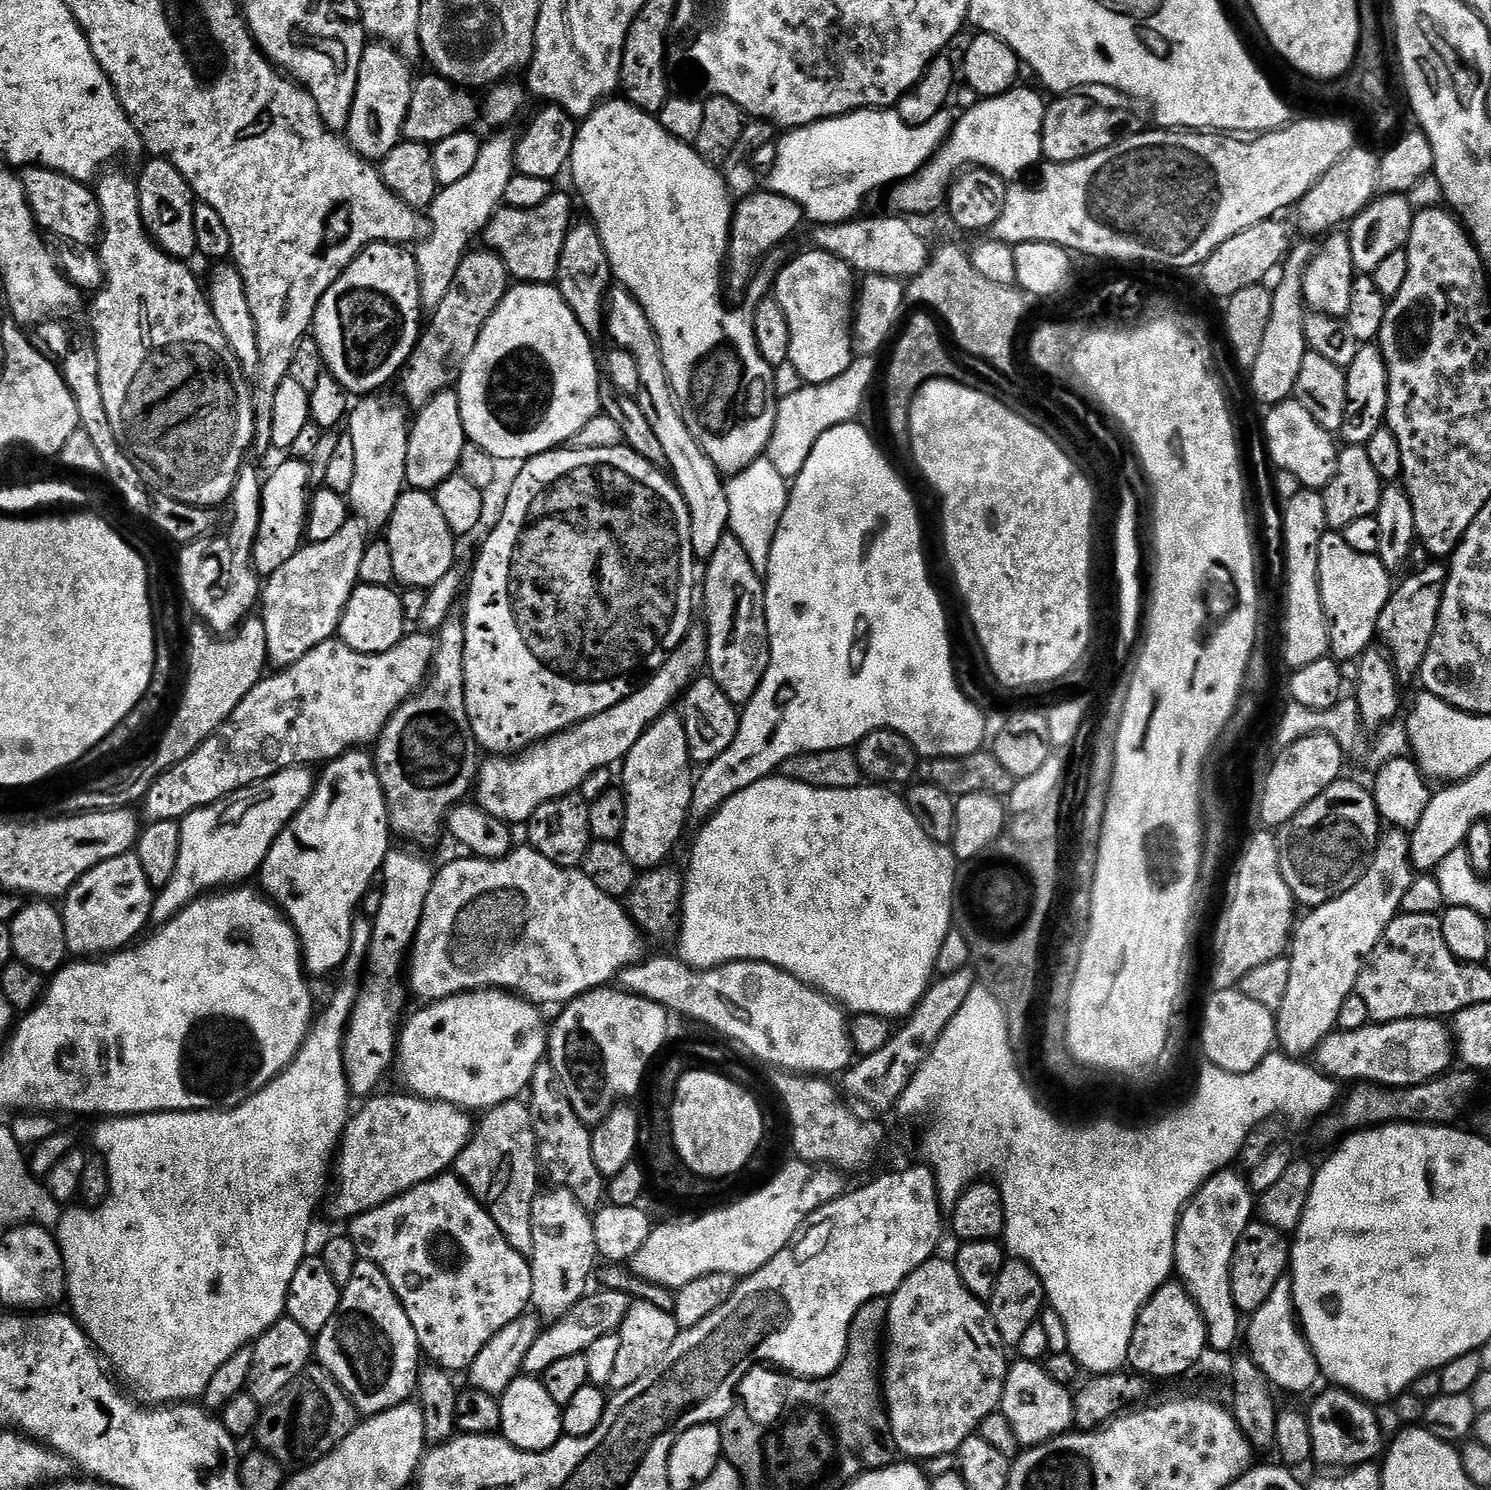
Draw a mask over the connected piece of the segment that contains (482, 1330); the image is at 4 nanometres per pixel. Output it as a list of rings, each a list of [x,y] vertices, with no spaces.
[[[455,1174],[436,1176],[432,1180],[422,1182],[401,1196],[395,1196],[392,1200],[386,1201],[376,1209],[352,1218],[348,1226],[347,1235],[351,1236],[358,1254],[363,1259],[374,1262],[374,1266],[378,1266],[378,1270],[386,1274],[394,1294],[400,1299],[400,1305],[404,1307],[410,1318],[410,1326],[414,1326],[414,1334],[418,1334],[421,1353],[427,1359],[429,1356],[432,1359],[429,1361],[437,1368],[444,1368],[453,1374],[463,1373],[474,1362],[474,1358],[478,1358],[482,1346],[486,1346],[486,1342],[490,1342],[490,1338],[494,1338],[494,1334],[498,1334],[502,1326],[510,1326],[514,1318],[525,1315],[529,1311],[532,1302],[532,1266],[529,1257],[518,1254],[518,1250],[514,1250],[514,1246],[506,1242],[502,1230],[494,1226],[494,1218],[490,1218],[487,1210],[475,1200],[470,1189]]]

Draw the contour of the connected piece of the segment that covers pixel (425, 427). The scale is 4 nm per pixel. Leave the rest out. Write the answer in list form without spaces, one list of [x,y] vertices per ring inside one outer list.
[[[459,391],[440,392],[424,408],[415,413],[408,433],[408,453],[406,454],[406,484],[409,489],[432,492],[446,478],[457,475],[462,458],[462,450],[466,443],[462,410],[460,409]]]

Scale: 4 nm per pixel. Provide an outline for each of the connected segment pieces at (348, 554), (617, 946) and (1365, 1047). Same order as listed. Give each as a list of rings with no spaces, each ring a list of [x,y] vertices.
[[[349,518],[346,526],[334,534],[334,538],[326,538],[326,542],[317,544],[308,542],[296,551],[294,558],[282,566],[273,576],[267,577],[266,583],[262,588],[262,608],[264,604],[264,613],[262,619],[266,626],[266,646],[268,647],[269,661],[277,669],[288,668],[298,658],[302,658],[314,646],[322,642],[333,639],[337,635],[340,619],[344,613],[344,607],[348,604],[350,594],[358,587],[360,575],[358,566],[362,562],[362,554],[366,543],[366,528],[361,521],[355,518]]]
[[[530,846],[523,847],[513,847],[512,851],[501,860],[479,858],[452,860],[441,872],[439,869],[433,875],[430,894],[426,898],[426,906],[422,910],[422,922],[418,926],[418,934],[414,938],[410,959],[406,964],[407,987],[410,989],[411,995],[413,992],[420,1002],[445,1000],[463,992],[477,992],[479,988],[502,988],[506,992],[523,996],[525,1000],[531,1000],[537,1006],[545,1006],[544,1004],[563,1006],[570,1000],[577,1000],[582,994],[611,985],[622,970],[645,959],[646,937],[636,927],[631,916],[628,915],[627,907],[617,897],[602,894],[602,890],[598,890],[598,886],[594,886],[594,882],[590,882],[590,878],[586,878],[586,874],[580,868],[563,868],[550,862],[550,858],[538,854]]]
[[[1414,1018],[1413,1020],[1395,1020],[1389,1024],[1367,1023],[1363,1028],[1344,1032],[1334,1030],[1316,1047],[1314,1053],[1315,1067],[1325,1076],[1332,1077],[1337,1082],[1371,1082],[1385,1088],[1413,1088],[1416,1084],[1426,1084],[1429,1080],[1444,1075],[1453,1067],[1454,1036],[1443,1019]]]

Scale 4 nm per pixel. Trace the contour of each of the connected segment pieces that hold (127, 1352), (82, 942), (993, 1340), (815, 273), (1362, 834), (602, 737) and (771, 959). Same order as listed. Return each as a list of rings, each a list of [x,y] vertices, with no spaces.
[[[357,914],[352,919],[350,954],[338,973],[338,979],[344,985],[329,998],[328,1005],[321,1012],[319,1009],[312,1027],[308,1029],[308,1037],[304,1039],[300,1053],[292,1059],[290,1067],[279,1072],[265,1088],[258,1090],[258,1094],[236,1108],[211,1112],[151,1112],[145,1116],[108,1118],[101,1123],[104,1125],[100,1128],[99,1155],[108,1165],[108,1197],[103,1204],[79,1206],[80,1208],[72,1208],[69,1212],[67,1209],[61,1215],[54,1235],[64,1259],[64,1273],[68,1276],[66,1300],[69,1305],[72,1303],[71,1315],[83,1328],[101,1357],[110,1364],[112,1360],[114,1372],[116,1367],[115,1375],[125,1385],[128,1383],[133,1388],[131,1391],[149,1405],[168,1406],[173,1402],[199,1401],[206,1386],[210,1386],[210,1378],[214,1378],[214,1373],[225,1364],[226,1358],[249,1347],[285,1315],[290,1281],[294,1279],[294,1270],[298,1270],[309,1251],[308,1231],[312,1228],[312,1215],[315,1214],[316,1207],[324,1196],[324,1187],[328,1184],[328,1163],[333,1163],[334,1153],[350,1119],[350,1093],[344,1073],[344,1036],[348,1033],[348,1023],[356,1008],[357,985],[361,983],[362,973],[366,968],[372,941],[372,922],[371,915]]]
[[[135,851],[94,866],[62,900],[69,953],[76,958],[100,958],[129,947],[141,935],[139,932],[149,927],[153,899],[154,890]]]
[[[940,1259],[918,1266],[888,1302],[882,1395],[896,1451],[912,1462],[959,1452],[982,1418],[1000,1408],[1010,1367],[989,1305],[966,1290],[951,1259]]]
[[[811,250],[796,256],[774,276],[774,298],[790,322],[788,364],[804,384],[821,384],[838,378],[852,364],[852,317],[858,295],[858,276],[842,258]]]
[[[1341,778],[1322,790],[1314,802],[1298,810],[1275,833],[1282,878],[1286,878],[1286,886],[1290,886],[1297,905],[1308,904],[1313,909],[1346,894],[1372,863],[1381,835],[1382,821],[1371,791],[1365,785],[1363,788]]]
[[[693,623],[688,633],[682,638],[682,642],[662,662],[657,672],[647,677],[635,692],[630,693],[618,706],[610,706],[610,710],[602,710],[602,714],[594,714],[582,722],[578,722],[573,728],[567,728],[556,736],[549,736],[547,740],[524,749],[519,754],[492,754],[481,763],[474,785],[474,800],[480,807],[486,809],[494,818],[505,820],[509,826],[523,825],[532,817],[538,806],[546,806],[546,802],[557,800],[563,796],[573,795],[594,774],[594,770],[612,768],[619,765],[625,756],[630,754],[634,742],[642,738],[644,731],[651,726],[656,719],[664,715],[673,707],[672,703],[679,701],[688,691],[692,681],[705,671],[708,663],[708,629],[703,623]]]
[[[773,774],[767,776],[765,780],[759,780],[753,784],[748,784],[746,790],[735,792],[729,800],[717,810],[713,816],[709,816],[707,820],[699,825],[700,833],[696,836],[696,841],[692,844],[692,857],[688,860],[688,872],[686,868],[686,879],[684,881],[684,900],[680,904],[680,927],[678,929],[678,941],[680,940],[680,952],[678,958],[684,964],[689,964],[694,970],[703,970],[706,968],[720,968],[724,964],[734,964],[737,960],[756,960],[759,964],[773,964],[776,968],[781,968],[784,972],[789,972],[794,978],[798,978],[803,984],[808,984],[816,989],[817,992],[823,992],[830,1000],[836,1001],[841,1008],[852,1014],[865,1012],[866,1014],[878,1014],[879,1016],[887,1016],[889,1018],[907,1018],[912,1015],[917,1004],[924,996],[929,984],[934,979],[936,972],[936,959],[938,958],[938,949],[941,948],[943,940],[948,932],[954,928],[954,901],[956,898],[956,874],[958,871],[958,861],[952,855],[949,845],[934,842],[934,838],[930,838],[930,834],[926,834],[926,830],[922,830],[922,826],[918,826],[918,818],[914,818],[914,814],[910,814],[908,809],[908,801],[903,795],[895,796],[893,789],[888,786],[861,786],[859,788],[851,788],[850,790],[822,790],[815,788],[809,784],[799,784],[793,780],[786,779],[785,776]]]

